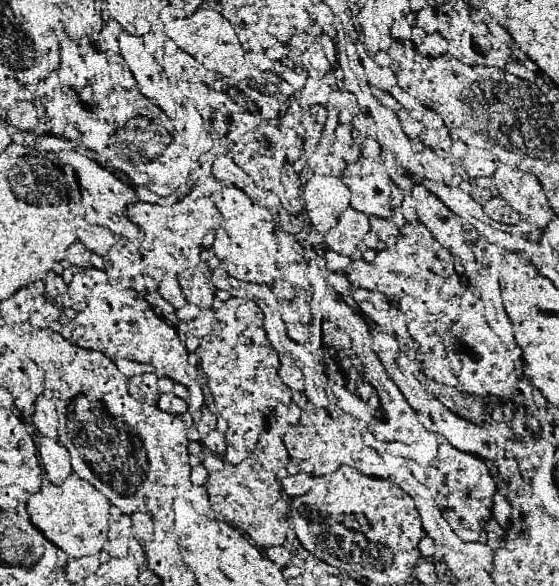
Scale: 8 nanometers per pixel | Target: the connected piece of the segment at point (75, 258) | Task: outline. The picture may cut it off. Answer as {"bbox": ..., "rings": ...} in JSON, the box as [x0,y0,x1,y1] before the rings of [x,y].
{"bbox":[68,242,92,266],"rings":[[[76,242],[76,244],[68,250],[68,260],[70,260],[70,264],[74,264],[74,266],[86,266],[86,264],[90,262],[90,256],[92,256],[92,252],[90,252],[82,242]]]}

